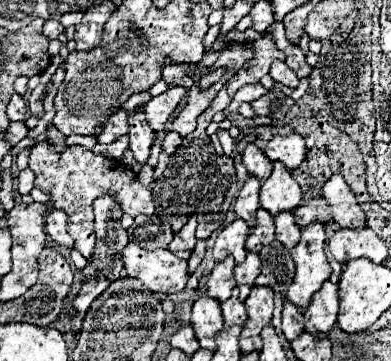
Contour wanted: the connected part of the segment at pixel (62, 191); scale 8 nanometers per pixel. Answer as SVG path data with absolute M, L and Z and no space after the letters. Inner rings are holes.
M47 142L33 146L29 156L29 168L35 172L35 186L39 190L51 196L55 209L60 209L67 214L67 232L75 240L75 248L89 258L96 243L96 236L93 231L93 194L111 194L117 200L124 213L130 216L147 214L151 216L155 212L151 190L141 186L137 180L137 174L129 168L123 167L118 160L109 159L101 154L93 154L91 150L83 146L67 146L63 154L57 154L51 150ZM51 190L51 192L49 192Z

